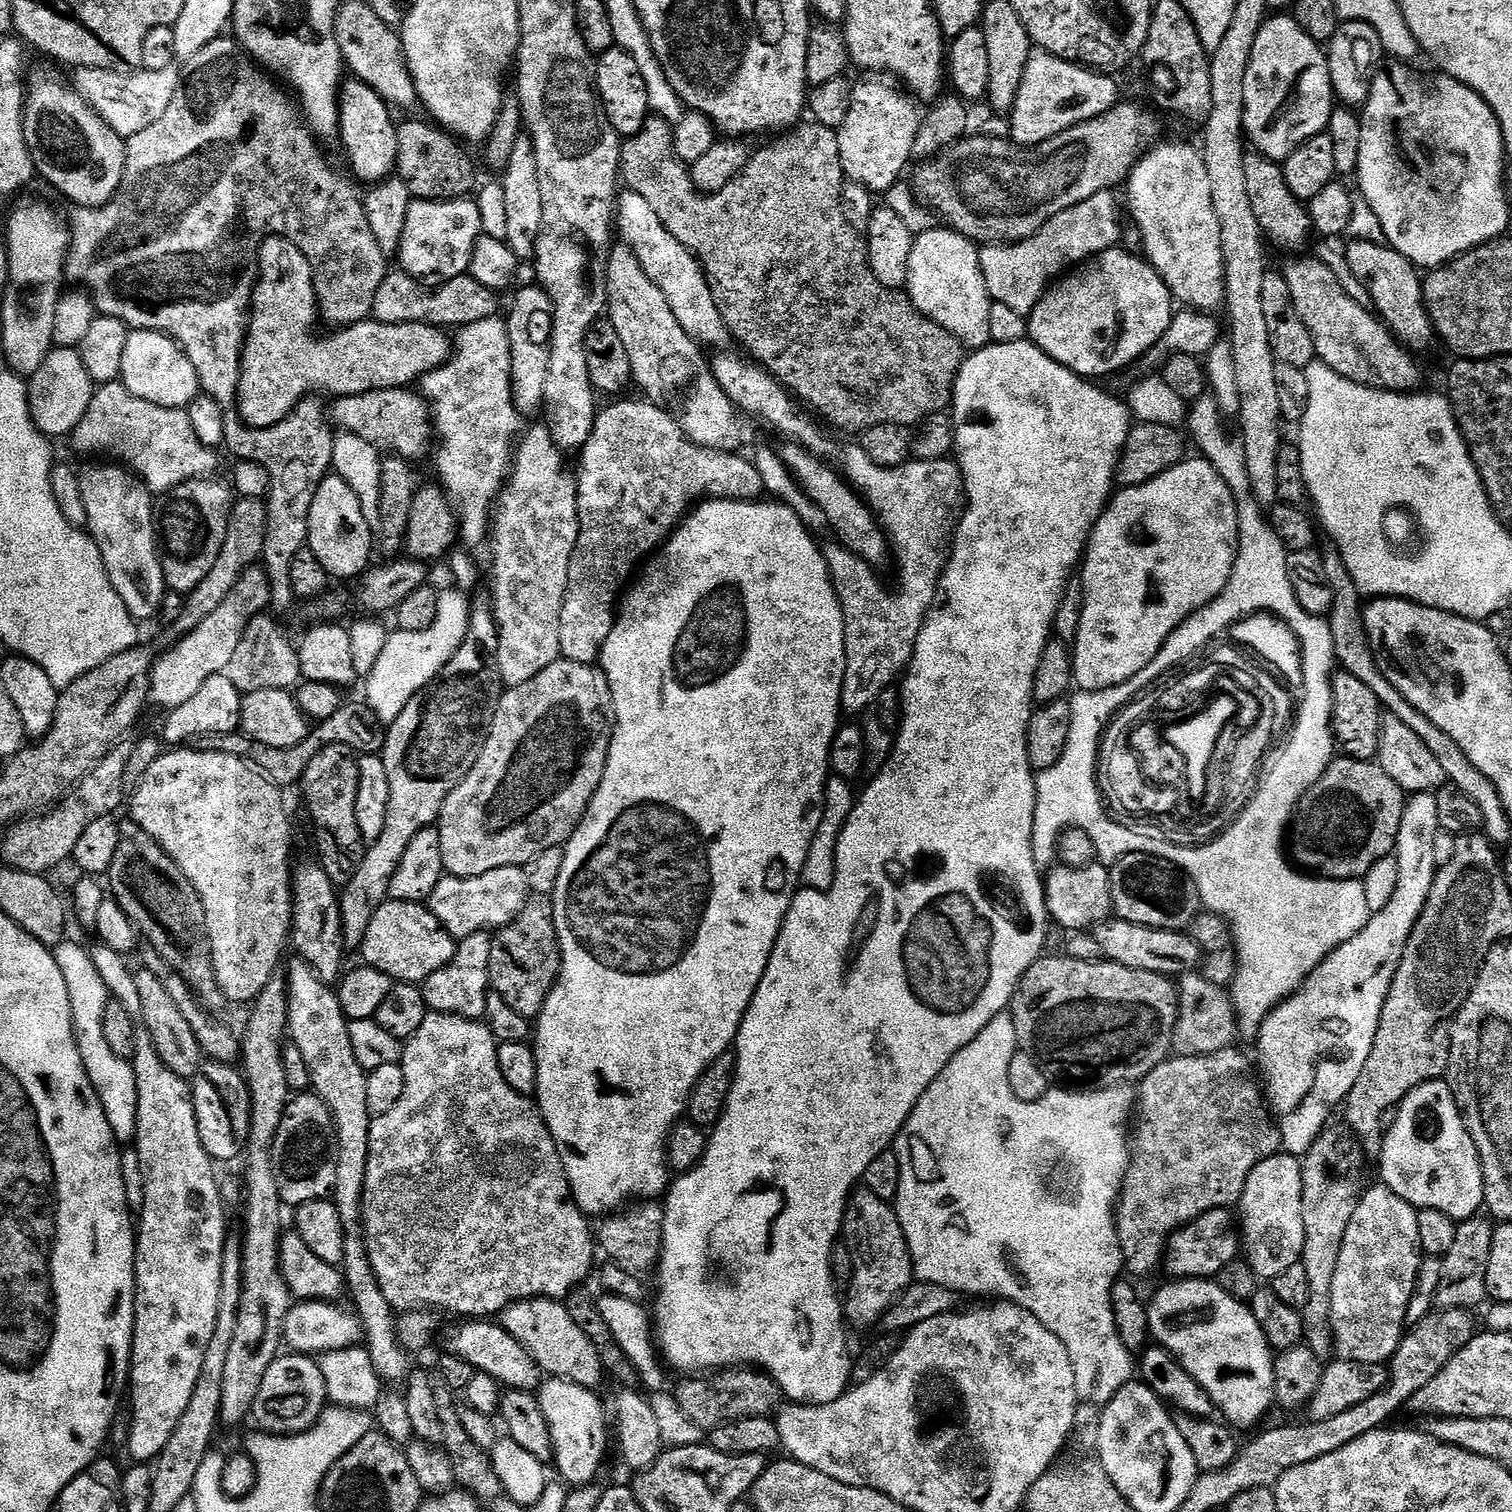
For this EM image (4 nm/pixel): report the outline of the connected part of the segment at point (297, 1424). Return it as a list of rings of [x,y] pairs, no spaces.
[[[281,1354],[270,1370],[266,1370],[266,1378],[262,1378],[262,1390],[258,1390],[251,1419],[257,1420],[263,1431],[274,1436],[297,1436],[313,1428],[328,1403],[326,1382],[319,1363],[311,1355]]]

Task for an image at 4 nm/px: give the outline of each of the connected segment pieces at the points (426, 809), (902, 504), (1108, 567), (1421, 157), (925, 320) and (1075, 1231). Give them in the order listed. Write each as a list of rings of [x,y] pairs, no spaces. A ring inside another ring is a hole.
[[[487,595],[473,599],[468,614],[468,637],[462,646],[446,662],[442,671],[428,683],[422,691],[414,694],[410,702],[406,702],[406,710],[398,714],[394,723],[387,725],[384,738],[382,759],[386,766],[386,778],[390,782],[390,802],[386,814],[386,826],[382,826],[382,834],[377,840],[367,845],[364,857],[360,859],[353,872],[350,882],[343,885],[339,897],[342,926],[344,927],[344,947],[348,950],[359,949],[366,938],[366,929],[377,910],[389,899],[390,878],[394,878],[394,870],[398,870],[398,862],[402,862],[402,854],[406,854],[406,846],[414,842],[414,834],[423,828],[431,828],[440,819],[440,811],[454,786],[474,770],[474,762],[478,762],[478,754],[482,754],[482,746],[486,746],[488,731],[496,713],[496,707],[502,695],[500,673],[495,663],[489,658],[495,657],[500,641],[500,631],[496,625],[496,615]]]
[[[859,446],[844,452],[843,475],[876,516],[888,538],[894,564],[896,560],[900,567],[900,589],[891,592],[872,573],[875,572],[873,565],[847,548],[832,542],[829,548],[823,549],[832,585],[844,612],[846,670],[840,706],[845,713],[863,714],[866,706],[870,706],[878,694],[889,691],[896,675],[898,680],[906,666],[912,663],[920,627],[936,598],[936,587],[950,555],[952,508],[948,505],[948,488],[940,468],[939,463],[931,460],[916,460],[900,468],[887,468],[870,462],[866,450]]]
[[[1185,458],[1170,470],[1155,476],[1150,482],[1139,484],[1133,488],[1120,488],[1109,499],[1104,512],[1098,518],[1098,522],[1092,527],[1092,535],[1088,538],[1088,547],[1082,557],[1084,609],[1082,610],[1082,622],[1072,652],[1072,674],[1075,687],[1079,691],[1097,692],[1098,690],[1113,688],[1119,684],[1125,684],[1130,678],[1134,678],[1134,674],[1138,674],[1138,670],[1146,670],[1146,666],[1150,666],[1150,662],[1154,662],[1154,654],[1158,654],[1158,650],[1162,650],[1162,646],[1171,638],[1177,626],[1191,612],[1197,612],[1202,606],[1211,602],[1226,586],[1236,561],[1236,544],[1239,542],[1236,500],[1232,496],[1230,486],[1226,486],[1226,482],[1222,480],[1211,462],[1205,458],[1197,459]]]
[[[1404,62],[1391,65],[1392,76],[1377,71],[1372,93],[1362,109],[1362,150],[1358,154],[1358,190],[1378,216],[1387,243],[1417,269],[1431,270],[1463,252],[1499,240],[1508,228],[1509,197],[1504,193],[1504,135],[1490,106],[1452,76],[1427,76]]]
[[[649,115],[642,130],[638,130],[638,134],[627,137],[623,141],[620,149],[620,176],[623,183],[624,180],[628,183],[625,185],[631,191],[642,194],[642,198],[646,198],[646,203],[654,209],[654,214],[658,214],[666,230],[670,230],[670,234],[674,234],[674,238],[678,238],[678,242],[686,245],[699,260],[700,267],[704,269],[704,277],[708,279],[708,285],[714,294],[714,302],[724,319],[724,325],[735,339],[737,336],[744,343],[743,351],[761,368],[771,372],[789,392],[795,395],[797,401],[803,402],[817,417],[823,418],[829,425],[832,423],[834,427],[841,428],[844,432],[859,434],[865,428],[879,424],[919,426],[927,416],[945,411],[952,403],[952,391],[960,367],[964,365],[966,349],[958,342],[958,338],[954,338],[954,334],[950,334],[950,330],[942,330],[938,322],[922,315],[912,305],[912,299],[907,294],[882,286],[882,282],[874,278],[874,270],[870,270],[868,265],[868,246],[865,237],[856,232],[854,226],[846,222],[846,214],[842,214],[842,190],[846,177],[836,137],[837,129],[827,128],[815,122],[801,122],[791,130],[777,135],[775,137],[777,140],[769,148],[764,148],[761,152],[753,151],[749,155],[747,166],[726,186],[722,186],[722,190],[706,193],[696,189],[689,165],[675,154],[673,127],[670,122],[666,122],[658,115]]]
[[[1011,1011],[999,1012],[970,1043],[962,1046],[962,1050],[958,1050],[954,1058],[950,1058],[946,1070],[942,1070],[942,1074],[938,1074],[938,1078],[930,1082],[926,1094],[918,1098],[918,1106],[914,1106],[894,1145],[895,1154],[900,1160],[900,1185],[894,1201],[896,1217],[910,1246],[912,1271],[917,1281],[925,1280],[931,1284],[946,1286],[957,1294],[973,1292],[976,1296],[984,1296],[987,1292],[997,1292],[1001,1301],[1017,1304],[1027,1312],[1032,1312],[1034,1318],[1038,1318],[1038,1322],[1042,1322],[1042,1326],[1050,1329],[1066,1346],[1070,1362],[1074,1366],[1077,1397],[1083,1403],[1103,1406],[1110,1403],[1114,1394],[1130,1383],[1134,1376],[1134,1356],[1122,1344],[1116,1332],[1111,1304],[1111,1290],[1117,1287],[1119,1280],[1116,1279],[1124,1268],[1114,1213],[1124,1186],[1124,1175],[1128,1173],[1128,1115],[1131,1112],[1133,1115],[1134,1112],[1134,1092],[1128,1086],[1099,1090],[1069,1090],[1063,1086],[1052,1086],[1046,1095],[1038,1098],[1038,1102],[1022,1102],[1022,1098],[1014,1098],[1014,1090],[1010,1090],[1008,1081],[1010,1058],[1014,1058],[1017,1051]]]

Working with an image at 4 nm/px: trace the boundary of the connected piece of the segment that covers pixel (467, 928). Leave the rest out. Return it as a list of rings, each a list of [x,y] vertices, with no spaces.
[[[523,867],[499,868],[477,876],[450,876],[434,886],[426,907],[432,911],[434,918],[446,926],[446,930],[458,942],[470,938],[470,934],[485,930],[505,928],[519,914],[524,905],[529,903],[530,891]]]

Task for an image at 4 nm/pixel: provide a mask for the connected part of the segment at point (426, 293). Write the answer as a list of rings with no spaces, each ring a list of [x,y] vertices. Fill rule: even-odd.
[[[403,270],[389,271],[388,276],[378,286],[374,294],[371,319],[387,324],[435,324],[445,330],[459,330],[479,320],[496,316],[496,296],[493,289],[482,286],[470,274],[455,276],[449,280],[437,283],[437,288],[428,288],[425,281],[416,279]]]

